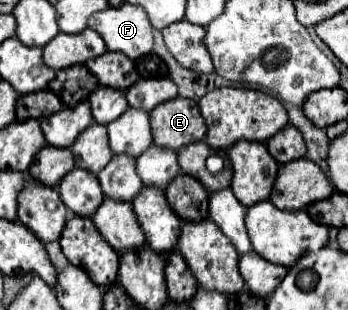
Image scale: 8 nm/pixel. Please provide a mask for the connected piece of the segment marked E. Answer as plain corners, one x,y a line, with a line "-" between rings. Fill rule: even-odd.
173,98
149,112
153,144
179,152
183,146
205,138
207,126
193,100

